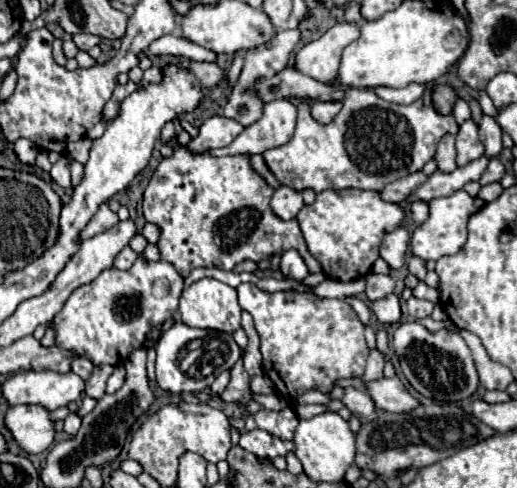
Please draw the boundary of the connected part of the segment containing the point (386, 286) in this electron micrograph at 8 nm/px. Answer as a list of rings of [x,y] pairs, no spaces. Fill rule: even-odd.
[[[368,273],[366,275],[366,295],[370,301],[382,299],[394,291],[394,279],[390,275],[380,275],[380,273]]]

